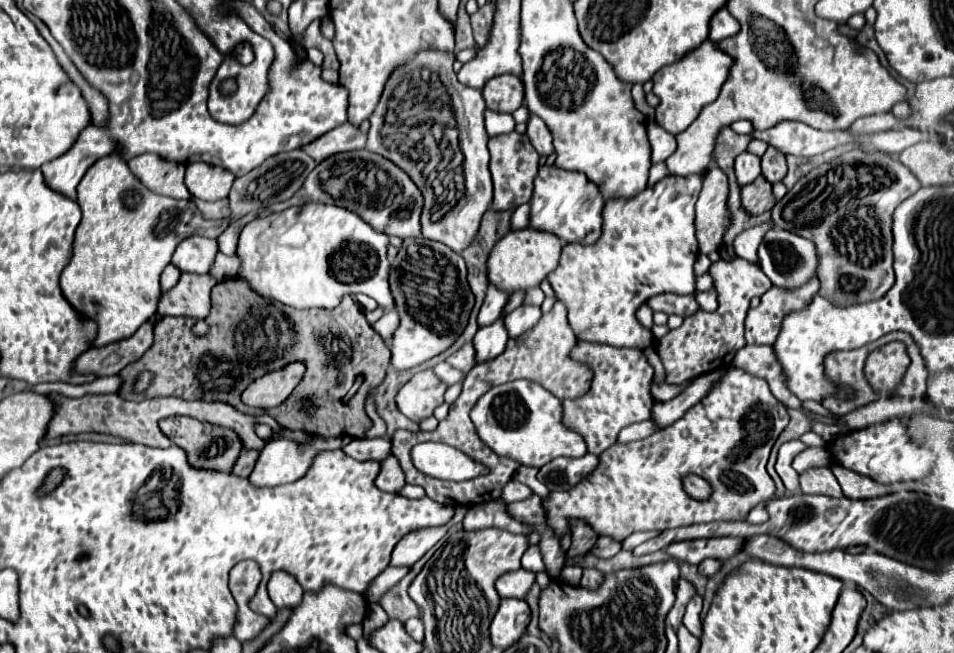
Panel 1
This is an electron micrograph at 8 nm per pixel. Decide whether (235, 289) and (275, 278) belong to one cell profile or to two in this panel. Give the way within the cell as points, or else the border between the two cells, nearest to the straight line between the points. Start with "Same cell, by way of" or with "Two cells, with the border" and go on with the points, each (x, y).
Two cells, with the border (236, 277), (247, 282), (249, 288), (255, 291), (255, 294), (261, 295), (266, 299), (281, 302), (282, 305), (298, 309), (336, 308)

